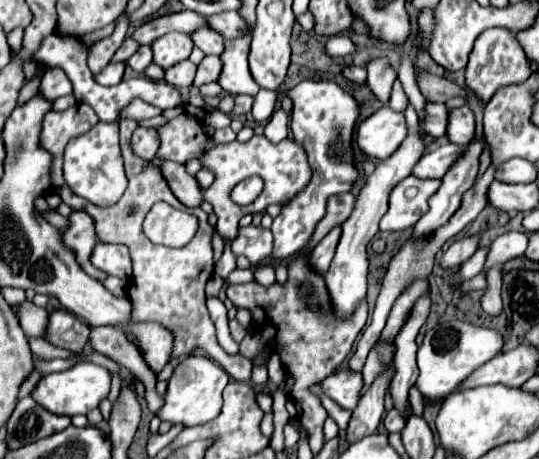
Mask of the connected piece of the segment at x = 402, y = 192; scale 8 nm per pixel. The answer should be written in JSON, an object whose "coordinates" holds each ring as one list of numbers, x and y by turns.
{"coordinates":[[407,176,395,184,389,196,389,208,379,220,379,230,395,232,413,228,415,222,427,212,427,200,437,192,439,184,439,180,419,180,415,176]]}

